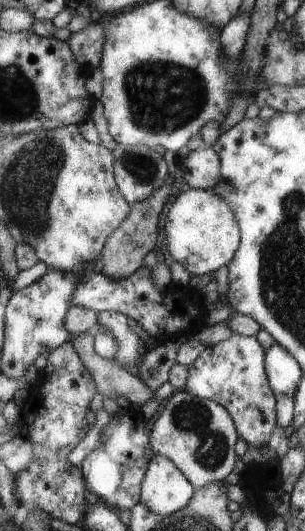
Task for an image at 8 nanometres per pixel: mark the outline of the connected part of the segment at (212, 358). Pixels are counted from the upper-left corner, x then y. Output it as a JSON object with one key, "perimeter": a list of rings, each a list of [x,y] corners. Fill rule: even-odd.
{"perimeter":[[[233,333],[225,340],[205,347],[198,358],[186,366],[184,392],[197,398],[210,400],[222,406],[232,418],[237,436],[248,448],[260,448],[268,442],[276,418],[274,418],[274,392],[268,386],[265,372],[265,351],[254,335]]]}

